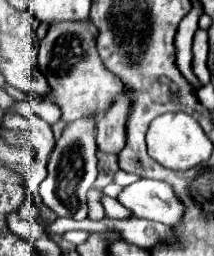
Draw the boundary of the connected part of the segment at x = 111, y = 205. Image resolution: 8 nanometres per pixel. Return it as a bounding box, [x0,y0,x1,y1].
[100,195,128,219]

